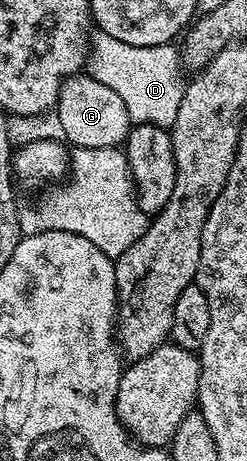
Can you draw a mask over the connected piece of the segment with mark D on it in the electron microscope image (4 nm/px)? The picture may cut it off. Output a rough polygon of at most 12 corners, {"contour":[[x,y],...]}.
{"contour":[[96,29],[86,71],[133,124],[174,125],[186,79],[172,43]]}

